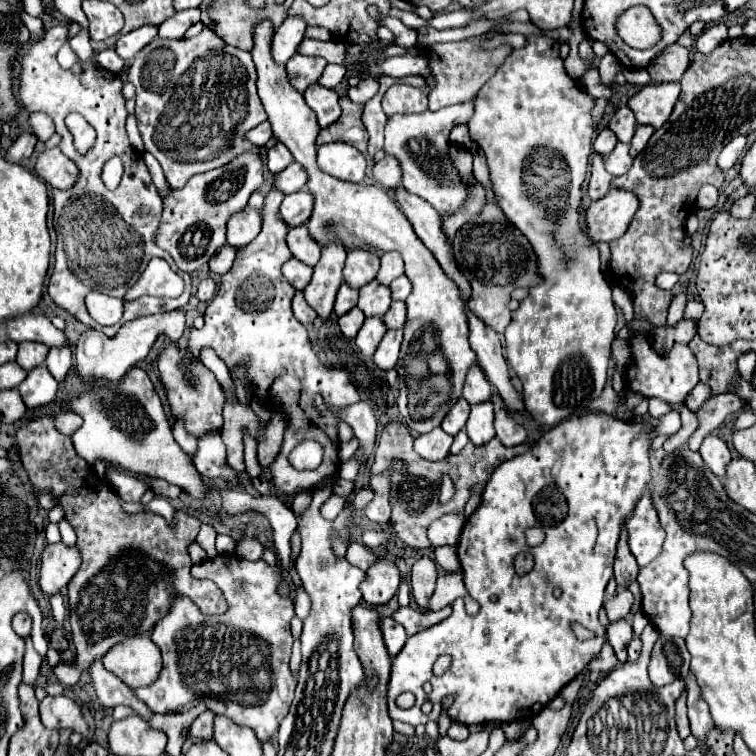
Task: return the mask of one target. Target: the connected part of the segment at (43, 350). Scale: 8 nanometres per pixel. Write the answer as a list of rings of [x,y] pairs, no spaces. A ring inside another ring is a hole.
[[[23,341],[19,343],[19,353],[17,353],[17,363],[29,371],[33,367],[39,367],[43,365],[45,357],[47,357],[47,351],[49,347],[43,345],[43,343],[37,343],[37,341]]]

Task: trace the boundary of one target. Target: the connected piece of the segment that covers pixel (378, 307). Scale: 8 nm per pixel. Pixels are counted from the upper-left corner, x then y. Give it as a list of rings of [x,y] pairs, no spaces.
[[[373,279],[365,287],[361,287],[359,293],[361,295],[359,295],[357,307],[367,317],[371,317],[371,315],[379,315],[381,317],[389,309],[389,305],[391,305],[391,291],[389,291],[389,287],[379,283],[377,279]]]

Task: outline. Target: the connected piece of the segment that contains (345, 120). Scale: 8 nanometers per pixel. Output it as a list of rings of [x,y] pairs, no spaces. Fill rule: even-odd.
[[[341,97],[339,103],[343,107],[341,117],[335,123],[331,123],[329,127],[321,129],[321,133],[317,137],[317,145],[331,143],[331,141],[345,141],[345,143],[355,145],[361,153],[365,153],[367,151],[367,131],[361,121],[363,105],[351,103],[347,97]]]

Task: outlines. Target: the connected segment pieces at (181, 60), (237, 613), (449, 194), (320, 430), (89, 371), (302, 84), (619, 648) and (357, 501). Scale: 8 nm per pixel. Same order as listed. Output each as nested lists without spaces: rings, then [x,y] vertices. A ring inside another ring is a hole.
[[[205,25],[203,31],[191,39],[155,37],[147,47],[143,47],[143,51],[139,51],[139,55],[135,57],[135,115],[145,151],[149,151],[161,163],[171,189],[183,187],[197,173],[207,173],[211,169],[227,165],[245,151],[259,153],[259,147],[245,137],[249,129],[267,119],[267,113],[259,103],[255,79],[257,75],[251,53],[227,45],[213,33],[213,25]],[[165,57],[175,57],[167,71]]]
[[[217,555],[213,561],[207,559],[203,563],[197,563],[191,567],[193,577],[211,579],[217,587],[223,587],[223,595],[227,599],[229,609],[223,615],[203,615],[199,607],[195,607],[187,597],[177,597],[167,617],[163,617],[153,633],[153,643],[163,653],[163,669],[155,683],[149,687],[135,689],[133,693],[137,699],[141,699],[153,713],[185,713],[191,707],[203,703],[209,711],[215,715],[225,715],[237,725],[249,727],[255,731],[259,741],[275,737],[279,723],[287,715],[287,709],[293,699],[293,691],[297,687],[297,677],[289,669],[289,657],[291,657],[291,617],[293,611],[293,599],[277,595],[279,585],[279,571],[269,567],[265,561],[247,561],[237,555]],[[245,581],[245,591],[235,591],[235,583]]]
[[[463,103],[463,105],[451,105],[443,107],[439,111],[425,111],[419,115],[403,117],[403,115],[391,115],[385,125],[385,147],[383,151],[387,155],[393,155],[403,173],[403,187],[409,193],[419,195],[421,199],[429,201],[439,213],[451,213],[457,207],[463,205],[465,199],[465,187],[459,183],[455,169],[451,167],[451,159],[447,155],[449,149],[449,133],[455,125],[467,123],[473,111],[473,103]],[[415,139],[419,143],[419,153],[407,151],[407,143]],[[445,155],[447,155],[447,167],[445,167]]]
[[[271,187],[263,203],[263,229],[247,245],[237,251],[233,267],[221,277],[221,287],[215,299],[205,309],[205,325],[201,331],[191,331],[189,351],[193,357],[199,357],[201,347],[211,347],[215,353],[225,359],[227,367],[239,363],[249,363],[249,381],[253,395],[275,403],[281,399],[283,413],[287,415],[287,429],[283,449],[271,465],[273,481],[277,495],[293,497],[299,491],[312,491],[319,479],[333,477],[339,471],[339,439],[337,439],[337,419],[329,413],[321,413],[313,407],[315,393],[321,393],[327,405],[345,407],[359,401],[359,393],[349,381],[345,371],[327,369],[319,363],[317,355],[311,349],[307,329],[295,319],[291,311],[291,299],[295,287],[283,277],[281,267],[293,257],[287,247],[287,223],[279,219],[279,205],[283,193]],[[313,439],[323,447],[323,463],[315,471],[297,471],[289,463],[289,453],[303,441]]]
[[[171,311],[171,313],[163,313],[163,315],[133,319],[133,321],[125,323],[115,337],[107,337],[101,331],[89,329],[89,331],[81,333],[77,343],[75,343],[75,369],[77,369],[81,379],[87,379],[87,381],[103,379],[103,381],[109,381],[109,383],[117,383],[119,379],[123,379],[123,375],[133,365],[137,365],[139,361],[143,361],[147,357],[147,353],[149,353],[151,345],[155,343],[157,335],[167,335],[173,343],[177,343],[183,337],[183,331],[185,331],[183,311]]]
[[[295,53],[287,61],[289,83],[291,83],[293,89],[297,87],[299,93],[303,93],[307,85],[317,83],[317,79],[321,77],[323,69],[325,69],[325,59],[323,57],[307,57],[307,55]]]
[[[627,619],[609,623],[607,627],[607,641],[611,643],[611,647],[615,649],[615,655],[621,663],[627,661],[627,645],[633,639],[633,629],[631,623]]]
[[[365,487],[365,489],[361,489],[361,491],[357,491],[357,495],[353,497],[353,503],[351,503],[351,507],[353,509],[363,509],[367,503],[369,503],[369,499],[371,499],[371,489],[369,487]]]

